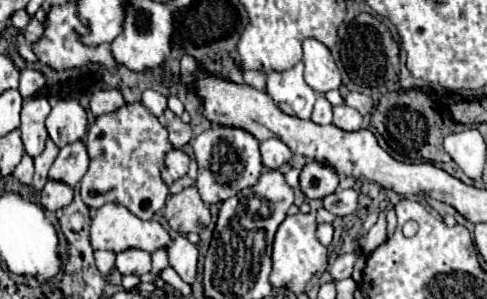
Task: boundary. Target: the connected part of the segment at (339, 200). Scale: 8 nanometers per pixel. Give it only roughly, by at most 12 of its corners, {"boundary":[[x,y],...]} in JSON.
{"boundary":[[338,190],[322,198],[322,206],[336,216],[352,214],[356,190]]}

